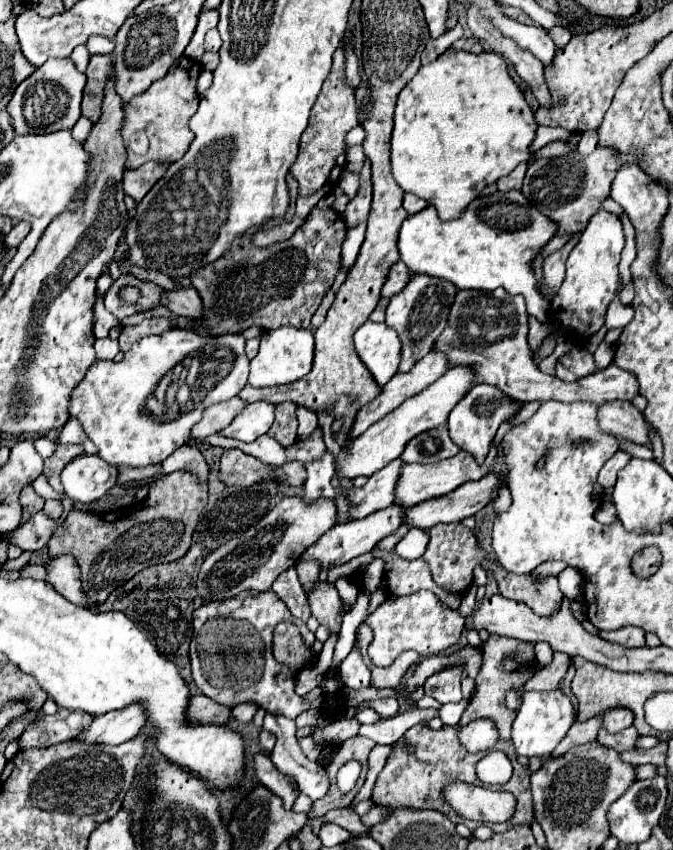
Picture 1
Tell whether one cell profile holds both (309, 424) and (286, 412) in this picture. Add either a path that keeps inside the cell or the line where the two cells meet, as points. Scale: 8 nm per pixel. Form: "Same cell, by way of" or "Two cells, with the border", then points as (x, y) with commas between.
Two cells, with the border (297, 439), (297, 429), (299, 424), (296, 412), (298, 411), (299, 406)

